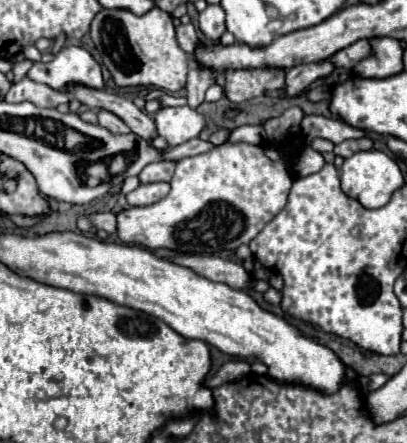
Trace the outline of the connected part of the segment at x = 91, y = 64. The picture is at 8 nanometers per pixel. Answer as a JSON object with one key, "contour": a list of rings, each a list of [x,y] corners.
{"contour":[[[82,47],[62,49],[52,63],[34,65],[28,71],[28,77],[58,91],[66,91],[66,85],[104,89],[100,63]]]}

